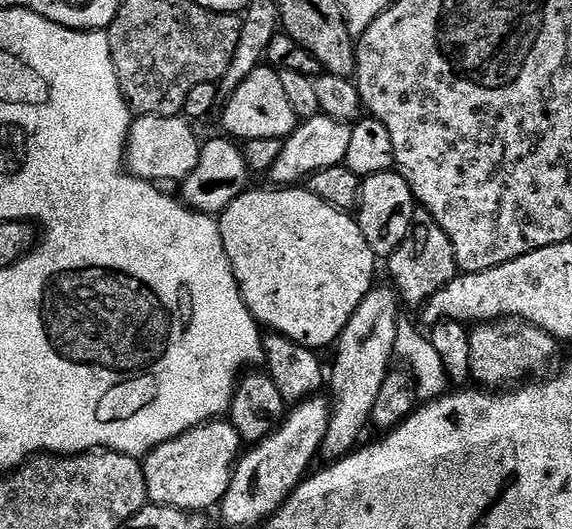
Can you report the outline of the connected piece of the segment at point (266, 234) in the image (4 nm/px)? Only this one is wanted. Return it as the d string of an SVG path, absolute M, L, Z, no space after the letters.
M307 187L249 188L219 214L220 234L240 288L252 316L265 330L281 333L307 349L324 351L340 340L350 315L374 288L378 258L366 243L359 220L351 212L330 207Z

